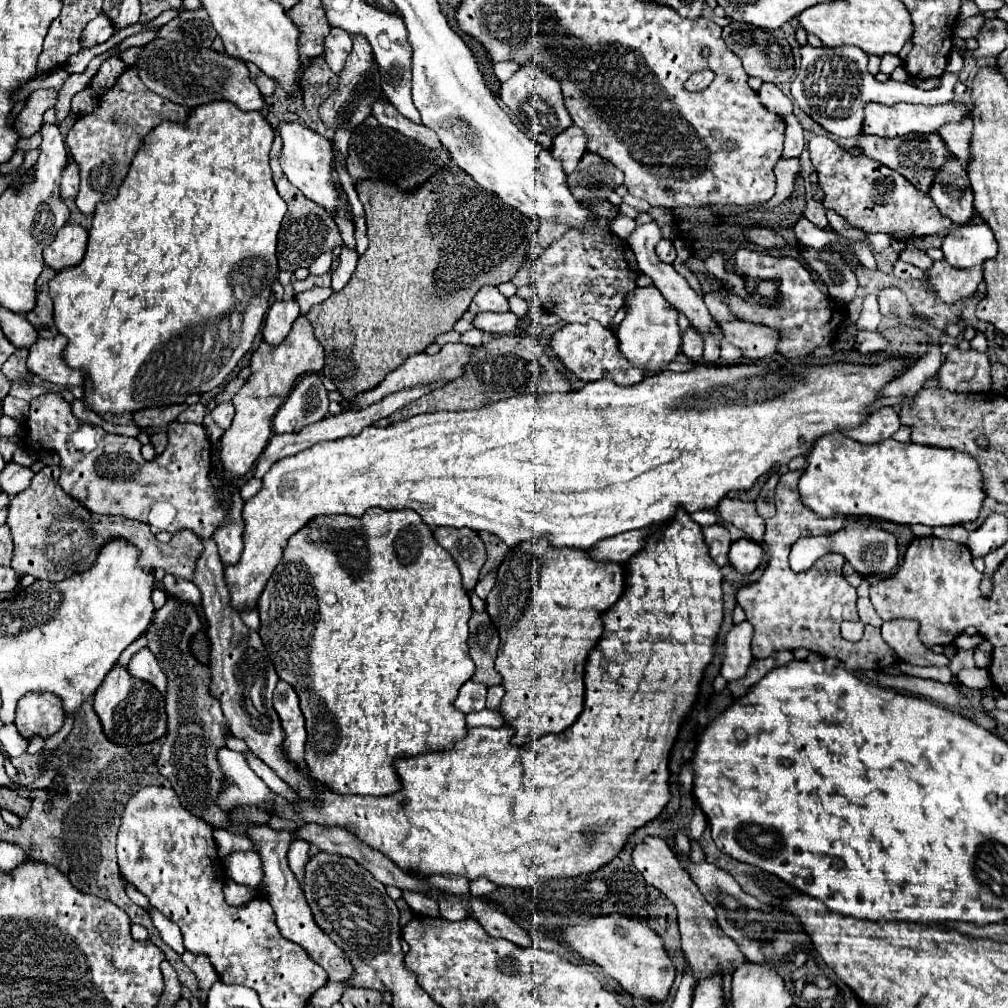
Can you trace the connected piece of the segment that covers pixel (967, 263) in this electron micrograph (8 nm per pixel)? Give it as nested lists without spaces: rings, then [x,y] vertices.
[[[985,223],[959,225],[947,233],[941,249],[947,263],[957,269],[969,269],[975,265],[983,265],[987,259],[995,257],[997,243]]]

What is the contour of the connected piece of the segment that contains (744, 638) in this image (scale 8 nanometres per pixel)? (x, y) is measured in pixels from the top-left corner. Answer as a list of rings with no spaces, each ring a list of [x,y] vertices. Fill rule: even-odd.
[[[749,621],[733,625],[731,631],[727,633],[725,659],[721,665],[721,675],[725,677],[725,681],[735,681],[745,677],[745,671],[753,661],[751,637],[753,637],[753,625]]]

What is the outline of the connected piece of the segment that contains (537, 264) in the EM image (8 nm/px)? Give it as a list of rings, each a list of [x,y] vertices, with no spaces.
[[[587,225],[587,229],[567,231],[561,239],[545,247],[545,251],[531,263],[531,269],[531,287],[537,299],[541,301],[545,313],[553,313],[565,323],[585,323],[589,319],[595,319],[609,329],[613,327],[611,321],[615,313],[625,305],[627,297],[637,287],[637,277],[641,275],[639,265],[635,261],[635,253],[631,253],[631,247],[609,229],[595,229],[595,225]]]

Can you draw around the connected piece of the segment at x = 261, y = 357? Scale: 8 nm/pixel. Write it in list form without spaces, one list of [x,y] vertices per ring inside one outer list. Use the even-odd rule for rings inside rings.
[[[299,315],[295,319],[295,325],[291,327],[289,335],[279,343],[271,345],[263,341],[259,349],[251,355],[251,377],[245,381],[245,385],[239,389],[239,393],[233,397],[233,405],[237,409],[235,419],[231,427],[221,437],[221,449],[219,459],[225,467],[225,479],[233,481],[235,477],[245,475],[255,465],[257,457],[267,447],[271,435],[273,435],[273,417],[279,411],[279,407],[289,397],[295,381],[301,375],[307,373],[319,373],[323,369],[323,347],[319,345],[319,339],[313,333],[311,323],[305,315]]]

